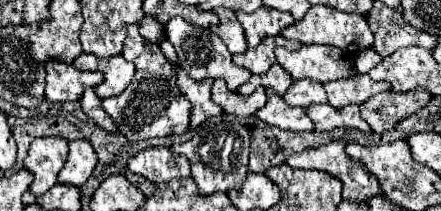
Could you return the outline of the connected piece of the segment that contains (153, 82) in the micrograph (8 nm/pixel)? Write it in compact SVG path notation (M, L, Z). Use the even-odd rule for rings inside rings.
M132 24L124 40L122 56L134 62L136 74L122 94L102 100L102 106L118 126L118 132L134 142L154 138L154 136L184 134L188 130L188 116L192 106L178 90L176 68L164 58L160 46L150 44L146 38L142 38L138 32L138 26Z

